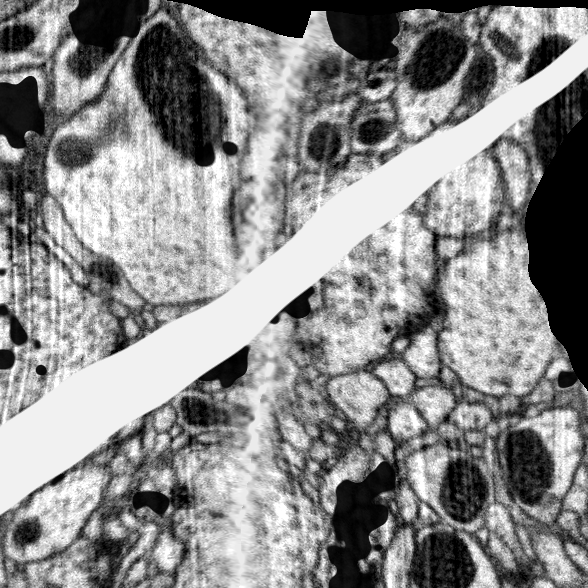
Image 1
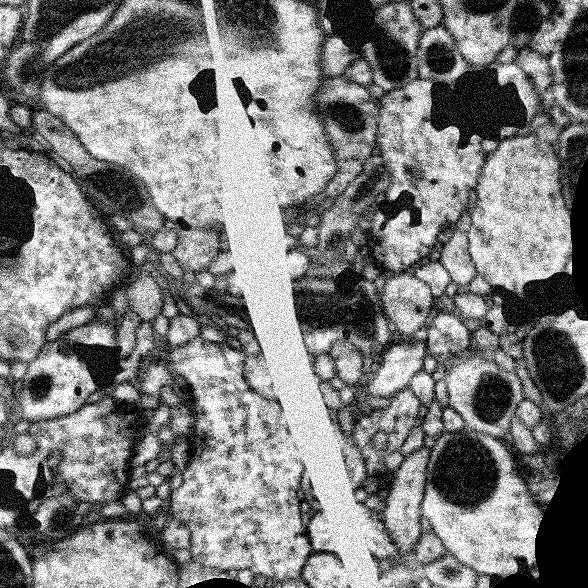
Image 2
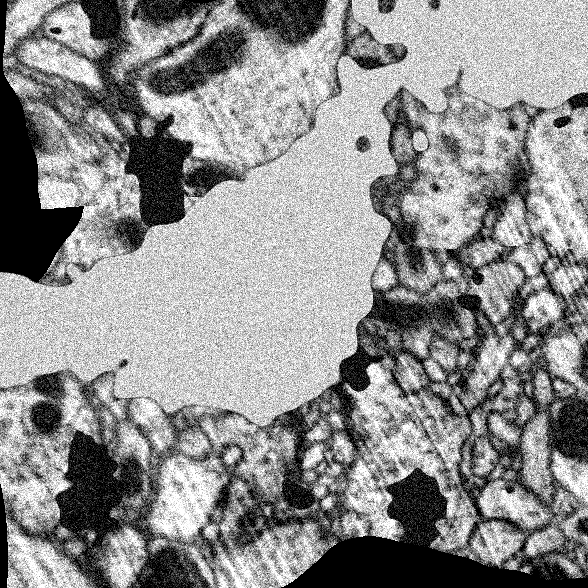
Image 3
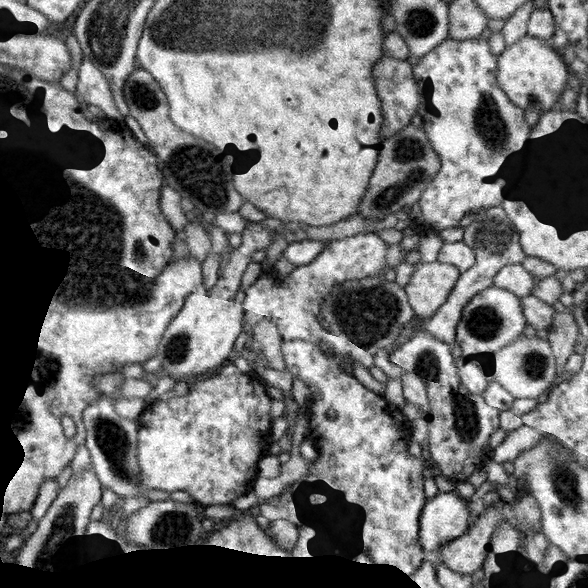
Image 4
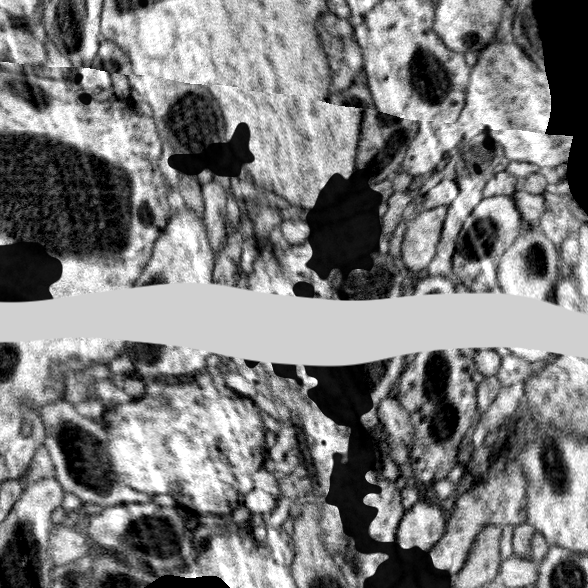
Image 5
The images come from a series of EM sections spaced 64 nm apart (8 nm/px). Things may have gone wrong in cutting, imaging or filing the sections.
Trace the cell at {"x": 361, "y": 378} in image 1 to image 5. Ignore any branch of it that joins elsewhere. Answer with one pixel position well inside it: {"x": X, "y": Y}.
{"x": 424, "y": 232}

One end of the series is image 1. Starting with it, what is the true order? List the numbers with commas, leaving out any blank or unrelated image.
1, 3, 2, 4, 5

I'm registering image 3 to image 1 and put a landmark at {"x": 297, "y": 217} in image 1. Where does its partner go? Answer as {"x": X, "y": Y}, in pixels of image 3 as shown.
{"x": 409, "y": 105}

